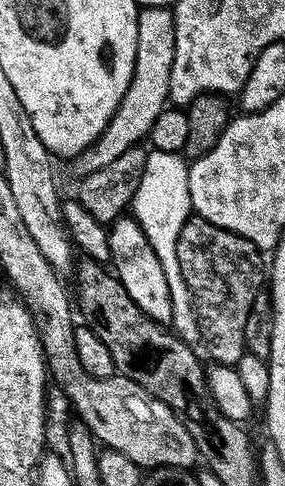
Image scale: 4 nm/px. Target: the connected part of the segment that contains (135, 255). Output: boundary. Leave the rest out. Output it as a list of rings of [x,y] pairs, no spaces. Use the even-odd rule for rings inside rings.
[[[126,214],[109,225],[110,261],[118,281],[128,290],[128,298],[158,323],[171,323],[172,294],[168,294],[168,278],[164,278],[164,266],[156,258],[156,250],[145,237],[133,215]]]

